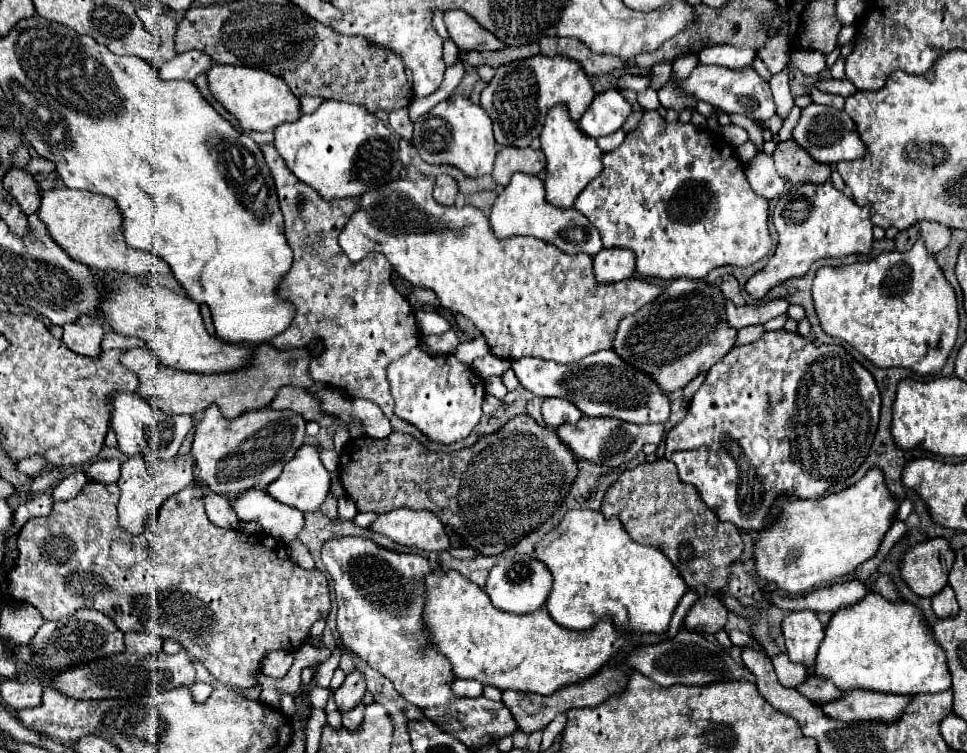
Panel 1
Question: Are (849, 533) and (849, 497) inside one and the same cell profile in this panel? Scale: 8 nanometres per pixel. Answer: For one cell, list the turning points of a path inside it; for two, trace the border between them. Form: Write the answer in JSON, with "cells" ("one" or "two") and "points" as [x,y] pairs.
{"cells":"one","points":[[844,514]]}

